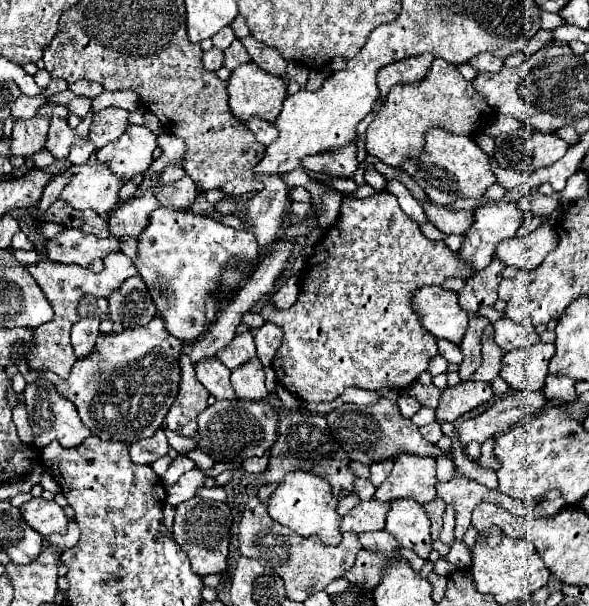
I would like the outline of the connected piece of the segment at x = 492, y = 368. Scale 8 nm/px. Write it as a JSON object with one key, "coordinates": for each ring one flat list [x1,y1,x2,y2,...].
{"coordinates":[[488,325,486,331,484,331,484,337,482,337,482,365,472,375,474,381,486,381,486,383,490,383,498,375,498,371,502,367,500,365,502,357,504,357,504,351,494,341,494,327]]}

